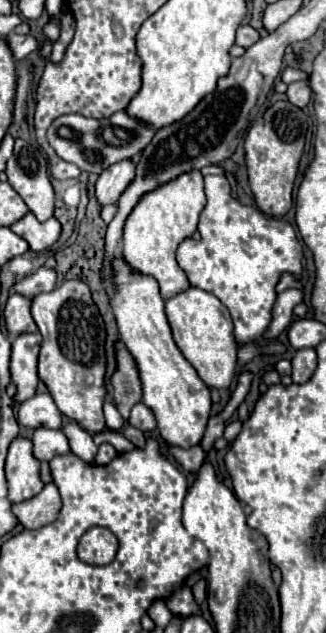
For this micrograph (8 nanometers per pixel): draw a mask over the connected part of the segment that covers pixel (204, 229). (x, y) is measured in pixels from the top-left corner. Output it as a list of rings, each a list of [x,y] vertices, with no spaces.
[[[205,176],[205,196],[207,206],[197,227],[201,239],[185,239],[177,249],[176,259],[191,286],[215,294],[227,306],[233,318],[235,338],[241,346],[261,338],[269,328],[279,274],[301,274],[303,248],[287,220],[269,218],[255,208],[239,204],[231,196],[231,186],[225,176]]]

